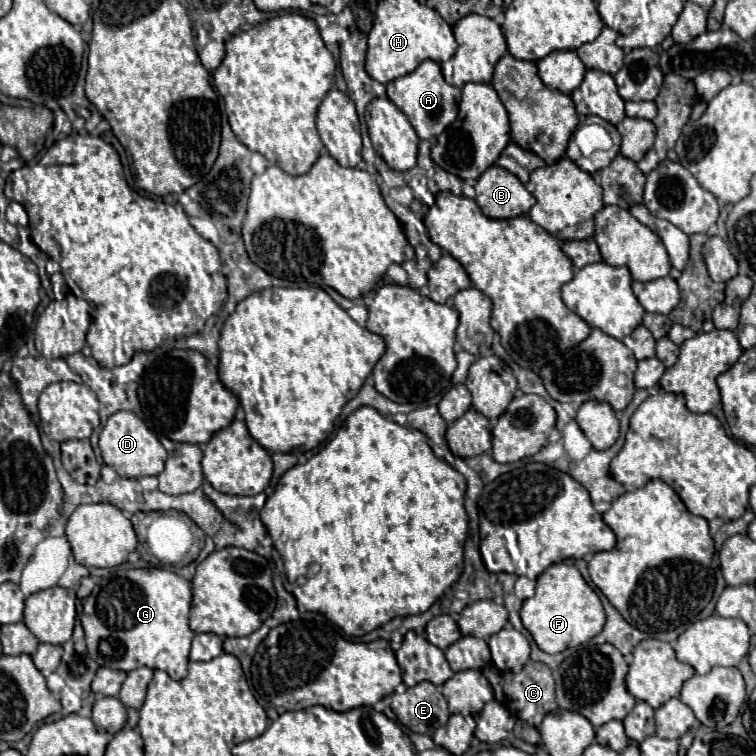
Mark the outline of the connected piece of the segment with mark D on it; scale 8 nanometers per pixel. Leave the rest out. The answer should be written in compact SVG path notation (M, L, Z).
M118 411L108 417L102 433L100 433L100 451L106 465L114 467L120 477L144 477L158 475L166 463L166 451L158 437L146 427L146 423L130 411Z

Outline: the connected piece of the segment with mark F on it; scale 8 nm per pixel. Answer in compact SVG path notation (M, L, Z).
M556 563L538 577L536 595L522 603L520 617L544 653L560 653L566 647L578 647L580 643L586 643L602 631L606 621L598 595L570 563Z

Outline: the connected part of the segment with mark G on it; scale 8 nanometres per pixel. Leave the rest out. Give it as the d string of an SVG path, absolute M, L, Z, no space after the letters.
M152 567L152 569L110 569L108 577L98 579L98 585L84 601L82 609L82 627L86 633L88 655L100 665L120 671L132 671L138 667L162 669L172 679L180 681L186 677L188 653L194 631L188 627L188 611L192 603L192 583L184 577Z

